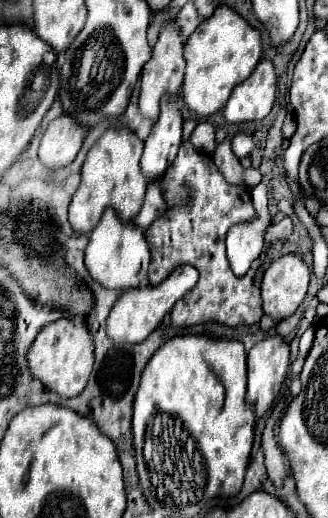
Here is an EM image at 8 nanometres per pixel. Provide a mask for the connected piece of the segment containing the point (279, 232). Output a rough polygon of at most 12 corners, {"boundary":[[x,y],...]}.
{"boundary":[[289,217],[266,230],[266,244],[286,242],[293,231]]}

